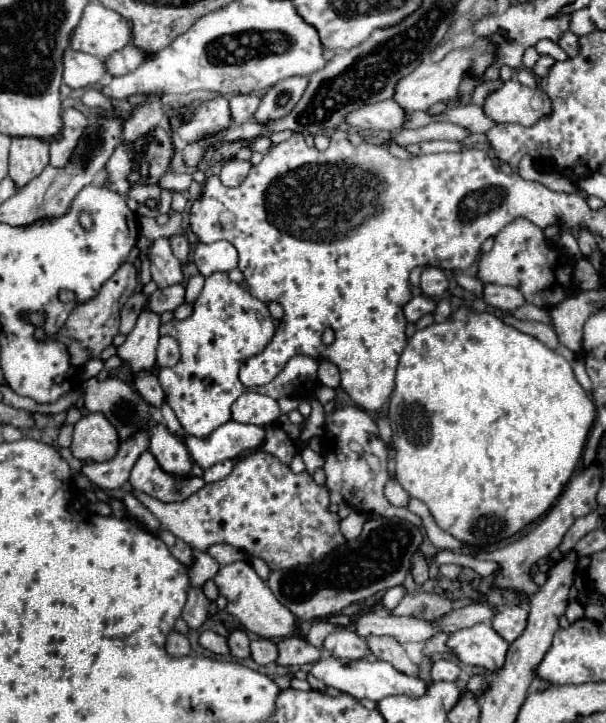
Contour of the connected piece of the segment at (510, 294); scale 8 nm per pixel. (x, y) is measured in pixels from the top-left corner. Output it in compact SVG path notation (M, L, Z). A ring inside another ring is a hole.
M484 285L484 301L494 307L494 309L502 309L502 311L516 311L518 307L522 307L524 295L514 289L514 287L504 287L504 285Z

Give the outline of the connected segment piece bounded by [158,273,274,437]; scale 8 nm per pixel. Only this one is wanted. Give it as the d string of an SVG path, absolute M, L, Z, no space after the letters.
M212 273L206 277L206 283L194 301L194 311L188 319L172 319L170 323L164 323L159 329L160 335L170 335L178 341L180 345L180 361L172 367L164 367L158 371L160 385L166 393L166 403L174 409L180 425L188 435L204 437L210 435L216 427L222 423L230 421L230 405L244 393L248 391L240 379L238 379L238 369L244 359L260 353L272 339L274 335L274 321L268 311L268 307L254 299L244 285L238 285L228 279L228 273Z

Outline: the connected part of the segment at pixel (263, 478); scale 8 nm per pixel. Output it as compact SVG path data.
M252 451L240 457L226 479L204 485L198 493L194 493L190 499L182 503L162 503L150 495L142 495L142 491L132 493L152 511L152 515L160 521L162 529L168 529L170 533L186 541L192 549L206 551L210 545L228 543L232 547L246 551L248 555L260 557L262 561L266 561L270 569L290 569L296 565L320 563L328 553L346 543L340 531L338 513L332 513L328 509L330 491L326 487L320 487L308 471L292 473L292 469L286 463L282 463L278 457L266 451Z

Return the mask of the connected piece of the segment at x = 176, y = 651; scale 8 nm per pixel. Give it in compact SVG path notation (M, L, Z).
M172 631L168 635L168 641L166 641L166 653L170 657L186 657L186 655L190 655L190 643L188 643L186 635Z

